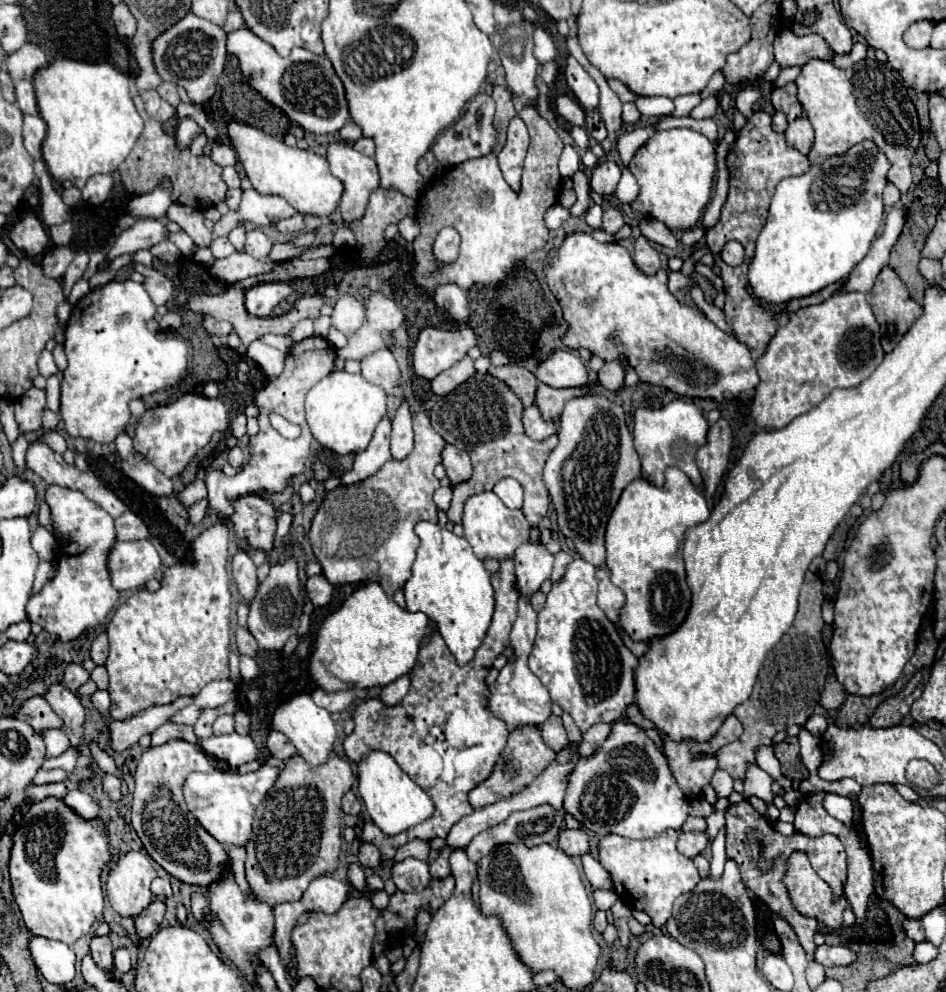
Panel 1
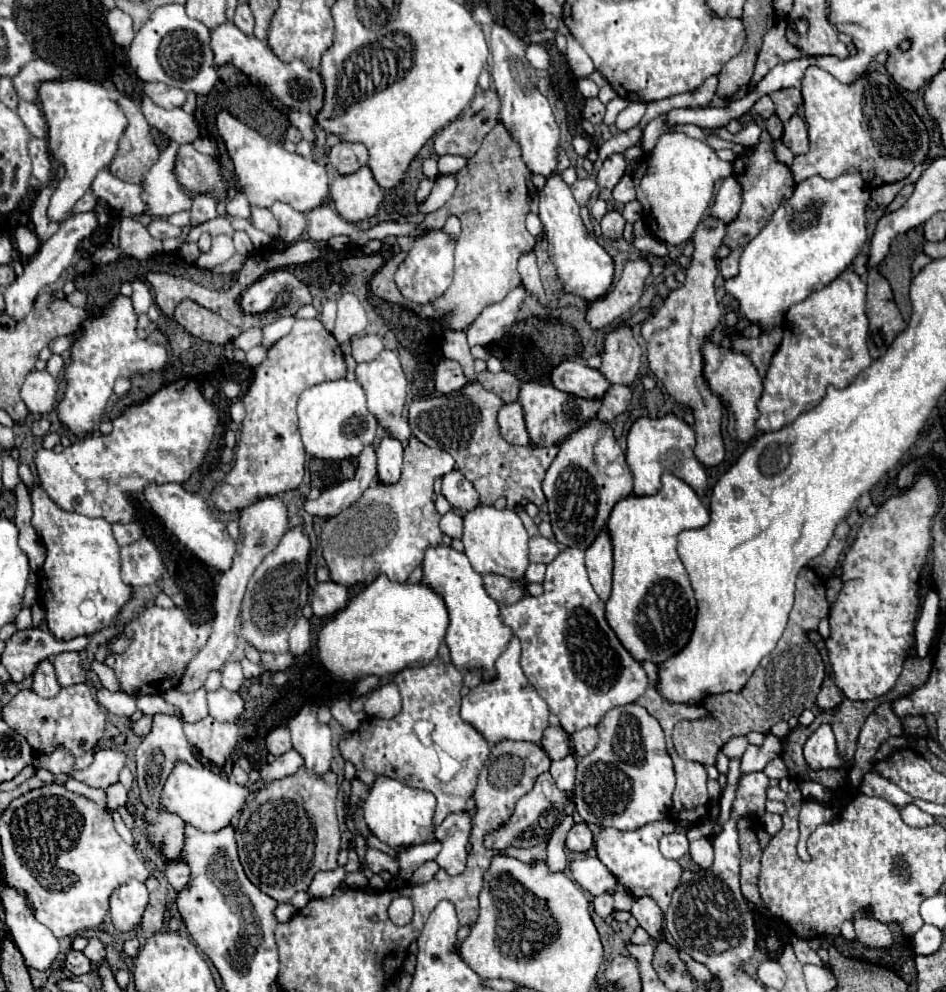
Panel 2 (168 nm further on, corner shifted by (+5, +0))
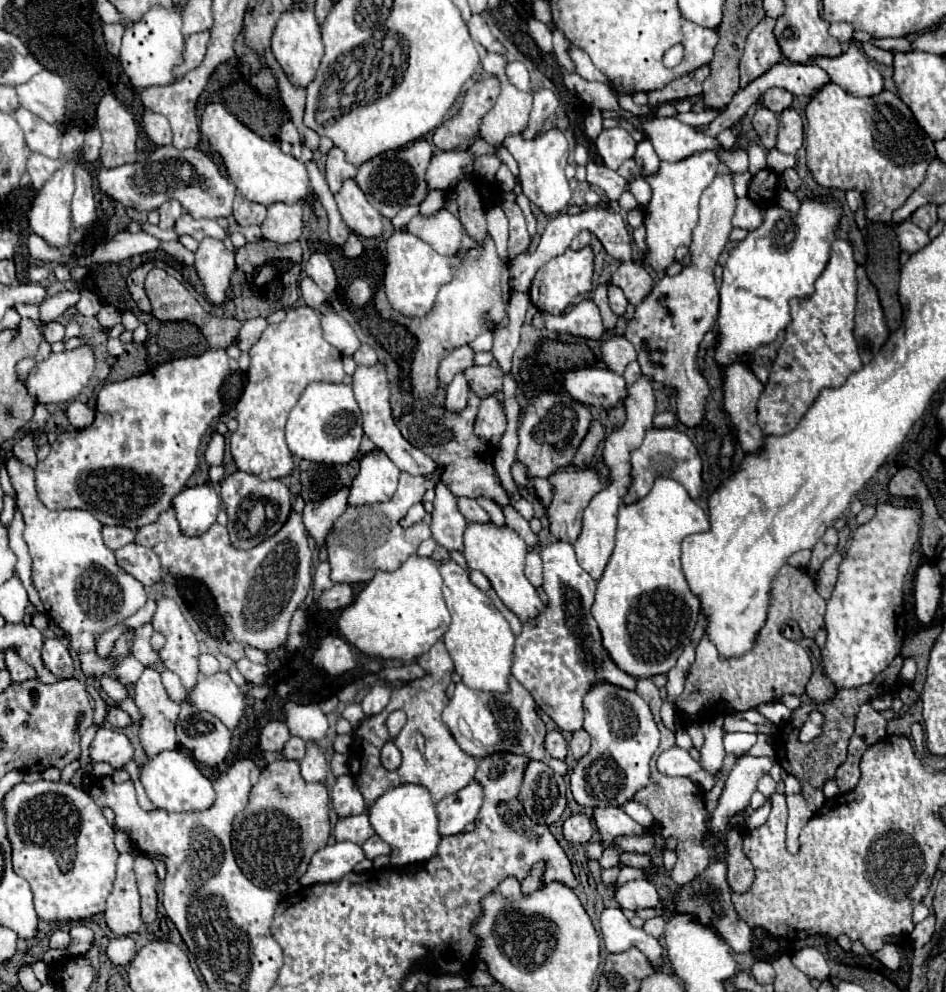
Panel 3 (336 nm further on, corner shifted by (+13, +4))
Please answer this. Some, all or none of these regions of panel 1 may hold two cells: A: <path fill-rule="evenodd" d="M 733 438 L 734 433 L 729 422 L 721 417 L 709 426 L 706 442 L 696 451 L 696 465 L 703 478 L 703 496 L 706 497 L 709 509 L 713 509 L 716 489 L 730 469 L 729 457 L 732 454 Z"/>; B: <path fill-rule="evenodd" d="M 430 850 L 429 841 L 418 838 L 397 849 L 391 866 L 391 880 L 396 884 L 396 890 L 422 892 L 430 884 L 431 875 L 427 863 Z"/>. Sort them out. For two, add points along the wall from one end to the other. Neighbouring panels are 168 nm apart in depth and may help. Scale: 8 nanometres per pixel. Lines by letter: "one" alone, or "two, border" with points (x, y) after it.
A: one
B: two, border (394, 861), (400, 861), (408, 856), (426, 861)

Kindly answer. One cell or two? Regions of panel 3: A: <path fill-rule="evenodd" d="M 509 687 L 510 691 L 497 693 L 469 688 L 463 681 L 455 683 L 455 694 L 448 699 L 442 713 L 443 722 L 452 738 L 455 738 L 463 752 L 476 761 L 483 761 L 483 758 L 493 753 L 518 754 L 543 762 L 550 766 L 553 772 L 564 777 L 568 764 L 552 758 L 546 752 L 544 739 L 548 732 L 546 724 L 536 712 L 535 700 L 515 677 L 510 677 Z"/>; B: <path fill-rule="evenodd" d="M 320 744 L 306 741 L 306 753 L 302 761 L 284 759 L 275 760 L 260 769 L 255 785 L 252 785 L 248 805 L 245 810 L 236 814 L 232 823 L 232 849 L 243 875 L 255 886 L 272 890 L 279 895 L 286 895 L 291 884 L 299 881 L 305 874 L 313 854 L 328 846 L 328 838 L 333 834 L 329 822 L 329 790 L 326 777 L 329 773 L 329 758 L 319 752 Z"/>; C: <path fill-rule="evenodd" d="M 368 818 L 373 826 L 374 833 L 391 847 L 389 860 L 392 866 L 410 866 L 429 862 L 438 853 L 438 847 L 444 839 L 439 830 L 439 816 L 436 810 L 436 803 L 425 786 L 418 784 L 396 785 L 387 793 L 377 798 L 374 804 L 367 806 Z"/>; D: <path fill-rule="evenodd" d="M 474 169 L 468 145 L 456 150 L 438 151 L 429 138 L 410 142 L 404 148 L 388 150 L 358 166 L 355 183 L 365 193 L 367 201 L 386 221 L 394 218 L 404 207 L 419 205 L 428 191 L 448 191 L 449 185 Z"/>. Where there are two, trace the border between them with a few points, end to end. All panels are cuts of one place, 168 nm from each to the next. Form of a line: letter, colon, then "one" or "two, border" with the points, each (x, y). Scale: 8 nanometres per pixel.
A: one
B: two, border (299, 762), (300, 775), (306, 781), (323, 783)
C: one
D: two, border (437, 150), (425, 170), (428, 190)

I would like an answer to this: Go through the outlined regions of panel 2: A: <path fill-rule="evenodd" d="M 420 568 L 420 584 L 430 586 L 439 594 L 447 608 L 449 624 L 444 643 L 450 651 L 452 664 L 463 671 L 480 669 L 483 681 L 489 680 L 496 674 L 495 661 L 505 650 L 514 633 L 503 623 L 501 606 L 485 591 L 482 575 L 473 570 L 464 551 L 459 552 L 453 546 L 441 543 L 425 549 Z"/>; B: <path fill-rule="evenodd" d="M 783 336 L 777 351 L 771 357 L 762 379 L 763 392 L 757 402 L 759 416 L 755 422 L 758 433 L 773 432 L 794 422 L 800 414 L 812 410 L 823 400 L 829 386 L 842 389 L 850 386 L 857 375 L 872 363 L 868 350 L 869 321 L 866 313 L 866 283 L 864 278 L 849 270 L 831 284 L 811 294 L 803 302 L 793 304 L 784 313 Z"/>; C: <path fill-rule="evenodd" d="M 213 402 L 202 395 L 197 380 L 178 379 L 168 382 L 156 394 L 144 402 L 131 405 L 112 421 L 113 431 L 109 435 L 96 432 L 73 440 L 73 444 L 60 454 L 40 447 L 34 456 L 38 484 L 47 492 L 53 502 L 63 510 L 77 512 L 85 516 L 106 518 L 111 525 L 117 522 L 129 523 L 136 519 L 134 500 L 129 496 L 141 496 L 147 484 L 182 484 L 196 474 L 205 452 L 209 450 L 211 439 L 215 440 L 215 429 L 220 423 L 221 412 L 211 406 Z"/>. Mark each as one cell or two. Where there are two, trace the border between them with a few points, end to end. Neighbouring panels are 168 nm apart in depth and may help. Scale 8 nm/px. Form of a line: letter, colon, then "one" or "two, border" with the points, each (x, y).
A: one
B: one
C: one

